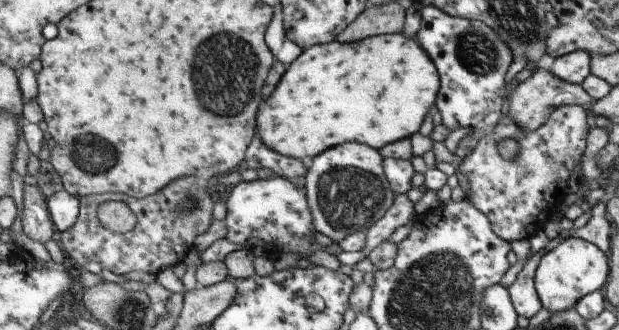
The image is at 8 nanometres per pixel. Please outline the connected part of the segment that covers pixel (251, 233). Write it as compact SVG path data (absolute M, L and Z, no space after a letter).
M285 177L258 179L253 182L241 182L230 191L226 201L228 209L226 225L227 239L235 245L279 245L281 253L295 253L301 257L300 266L310 265L309 257L319 248L315 241L316 227L313 225L313 213L309 207L306 187L297 187Z

